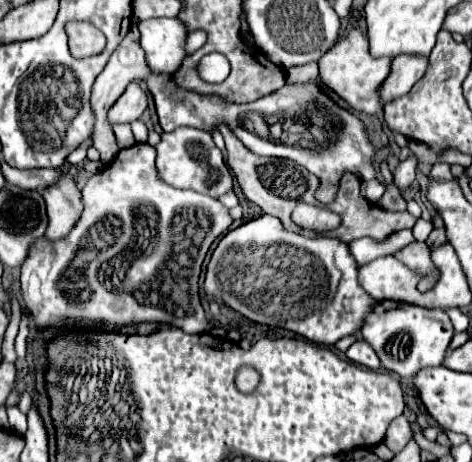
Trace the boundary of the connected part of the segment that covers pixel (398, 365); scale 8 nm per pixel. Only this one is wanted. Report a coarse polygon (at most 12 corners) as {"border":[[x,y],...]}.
{"border":[[382,300],[360,328],[400,378],[440,366],[442,310]]}

